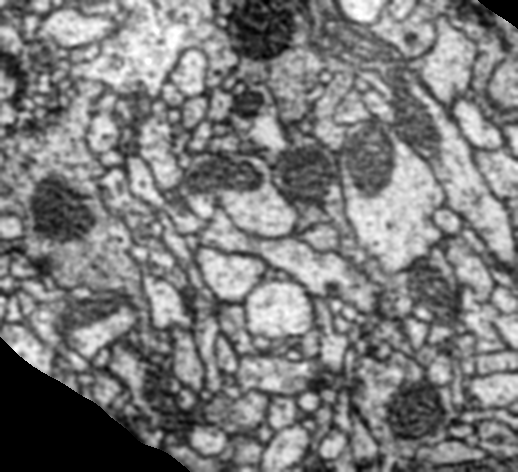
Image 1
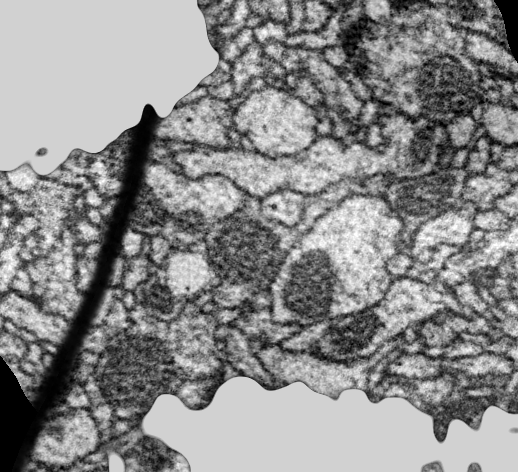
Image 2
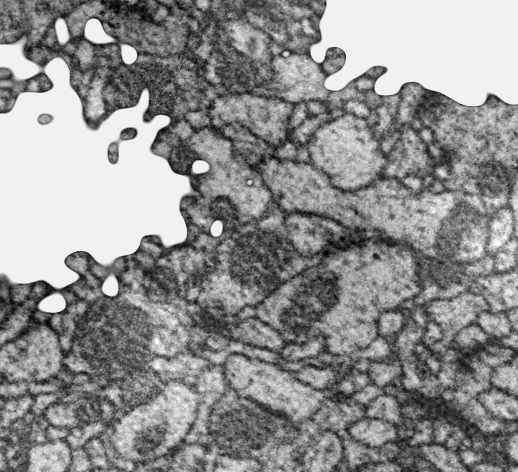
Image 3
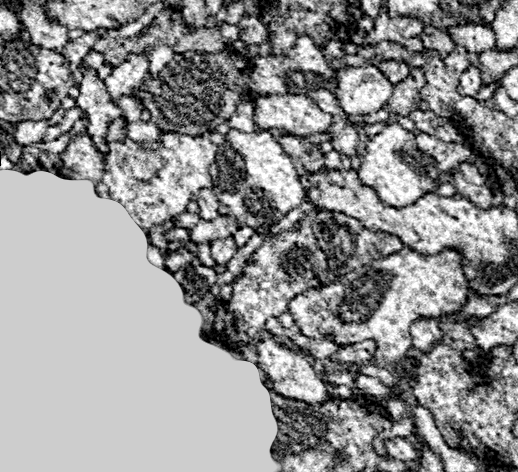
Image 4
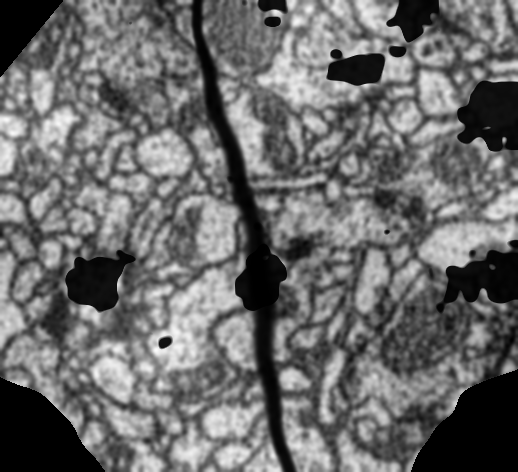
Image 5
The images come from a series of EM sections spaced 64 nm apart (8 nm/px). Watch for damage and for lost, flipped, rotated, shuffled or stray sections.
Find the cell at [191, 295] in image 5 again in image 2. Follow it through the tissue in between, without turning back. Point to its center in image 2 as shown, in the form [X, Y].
[413, 144]

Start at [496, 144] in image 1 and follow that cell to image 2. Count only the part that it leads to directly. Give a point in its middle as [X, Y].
[411, 366]

